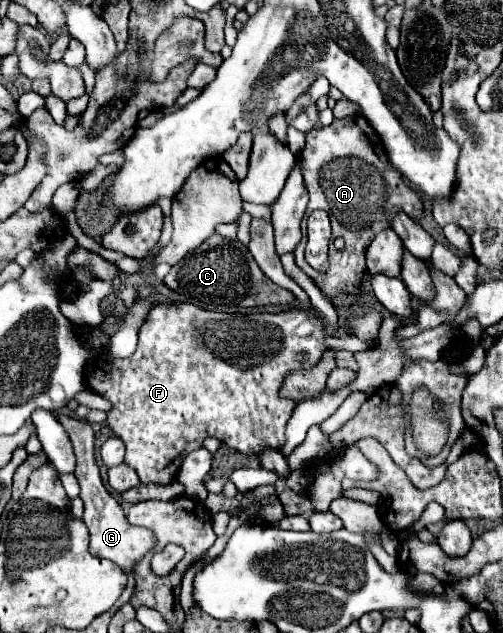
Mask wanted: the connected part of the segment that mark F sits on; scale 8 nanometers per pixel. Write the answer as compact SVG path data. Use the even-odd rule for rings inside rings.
M182 302L182 304L162 304L162 306L156 306L156 310L150 310L148 314L148 320L141 327L139 332L138 348L136 352L126 358L126 360L110 360L110 358L102 358L102 362L98 362L96 366L96 374L90 370L88 372L88 388L94 390L96 394L104 396L106 400L112 402L112 410L108 412L108 424L112 428L112 432L124 442L126 446L126 456L124 456L124 462L136 470L138 478L142 484L170 484L178 470L180 470L180 462L184 460L184 456L192 450L198 450L204 442L204 438L208 436L214 436L218 438L220 442L228 444L230 448L242 452L242 454L258 454L262 452L262 448L280 448L282 442L286 442L286 436L284 436L284 430L286 430L286 424L292 416L292 410L294 410L294 402L290 400L282 400L278 396L278 390L282 386L282 380L284 376L290 372L290 370L300 370L300 368L310 368L318 362L318 358L324 354L326 350L326 330L324 330L324 324L322 320L312 312L312 310L302 310L302 308L292 308L292 310L284 310L284 312L278 312L278 314L248 314L248 316L240 316L240 314L224 314L224 312L208 312L208 310L202 310L202 308L196 308L188 302ZM298 354L306 354L304 360L298 360Z

